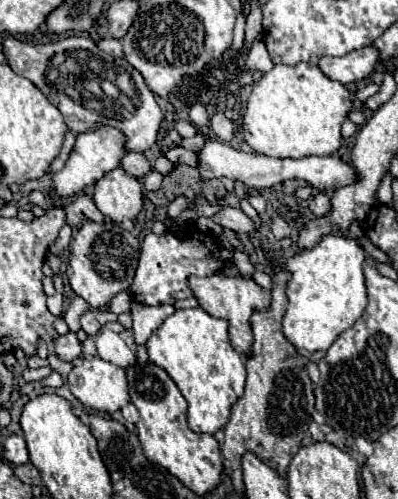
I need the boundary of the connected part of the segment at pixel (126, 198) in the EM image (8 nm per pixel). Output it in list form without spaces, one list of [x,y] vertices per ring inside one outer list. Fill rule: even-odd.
[[[117,167],[95,183],[93,201],[107,219],[121,223],[123,219],[135,219],[139,215],[143,207],[143,189],[137,179]]]

